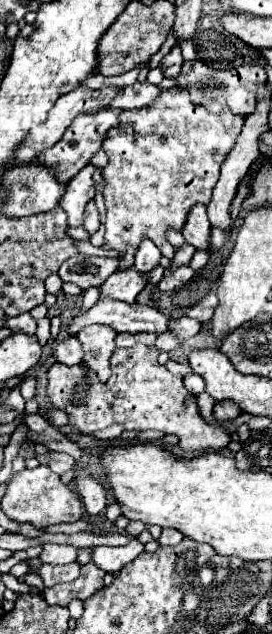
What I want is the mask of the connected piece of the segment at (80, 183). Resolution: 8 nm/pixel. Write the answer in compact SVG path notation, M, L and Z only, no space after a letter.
M87 165L69 181L67 193L61 199L61 207L65 209L65 213L69 217L69 227L83 225L85 205L87 205L87 201L91 201L95 197L93 173L95 173L95 167Z

